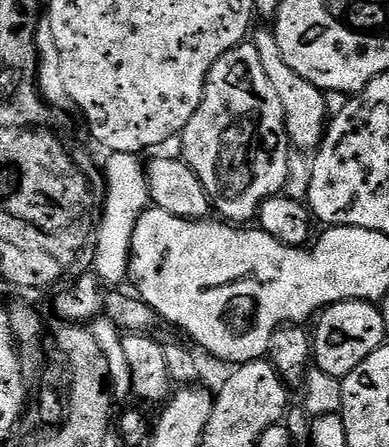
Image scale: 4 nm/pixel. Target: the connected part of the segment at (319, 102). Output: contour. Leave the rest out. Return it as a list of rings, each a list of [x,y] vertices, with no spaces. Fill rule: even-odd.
[[[275,31],[260,32],[254,36],[254,43],[258,50],[258,58],[262,62],[262,70],[266,70],[266,78],[270,78],[270,86],[278,93],[278,102],[282,102],[284,111],[284,128],[288,132],[291,147],[296,150],[315,150],[320,147],[330,120],[330,113],[326,102],[325,93],[318,86],[306,82],[290,66],[286,66],[286,58],[282,58],[282,50],[278,50]]]

